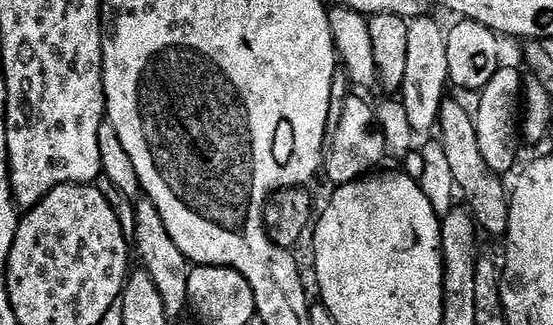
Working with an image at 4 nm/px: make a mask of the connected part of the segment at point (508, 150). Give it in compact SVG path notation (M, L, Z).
M508 64L501 65L499 72L486 84L483 90L479 91L478 98L480 103L474 106L474 121L476 131L478 132L478 149L482 151L482 160L486 160L486 168L490 168L492 173L499 176L508 176L512 169L515 171L516 166L516 149L522 146L522 134L518 127L522 122L522 74L519 74L514 67Z

